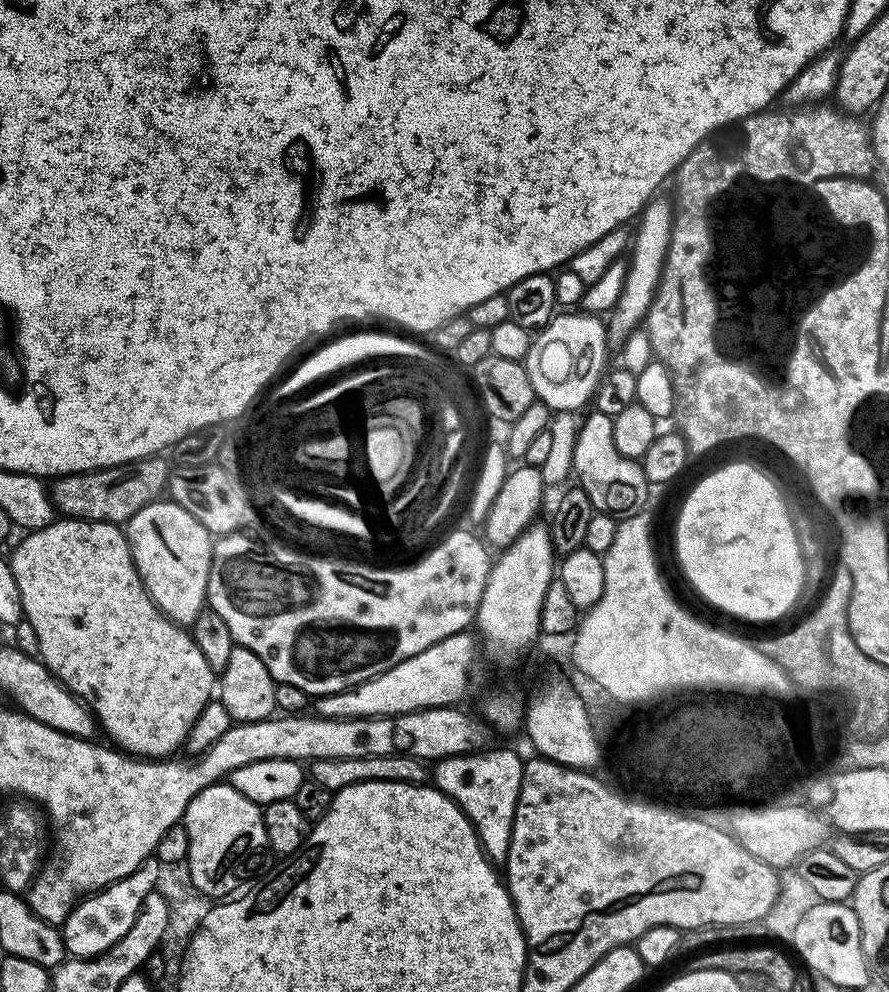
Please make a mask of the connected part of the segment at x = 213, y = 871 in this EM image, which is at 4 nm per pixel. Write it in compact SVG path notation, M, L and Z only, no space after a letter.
M221 782L203 788L188 803L182 823L190 834L190 850L186 861L190 878L204 896L231 897L241 887L239 884L243 880L251 881L269 863L270 853L261 805L246 798L246 794L234 790L231 783Z

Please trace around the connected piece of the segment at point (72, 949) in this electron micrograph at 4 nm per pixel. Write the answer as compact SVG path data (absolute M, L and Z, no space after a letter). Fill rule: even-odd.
M146 859L137 872L103 889L102 895L96 894L77 903L62 925L67 955L81 960L91 960L93 956L101 956L103 952L113 948L119 940L126 938L126 930L134 926L134 918L138 918L138 910L146 894L157 891L161 867L159 860ZM100 896L104 896L104 900Z

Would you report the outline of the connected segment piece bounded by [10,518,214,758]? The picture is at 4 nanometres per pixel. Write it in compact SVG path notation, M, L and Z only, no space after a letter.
M56 518L45 528L29 531L28 536L17 548L10 552L10 567L14 574L14 582L18 586L20 601L24 607L23 619L28 620L37 635L39 659L56 675L64 687L69 688L75 696L79 696L96 717L102 732L109 736L117 749L137 758L168 758L173 755L176 747L183 745L188 739L188 732L194 726L198 714L206 707L214 696L214 673L210 662L206 662L202 650L193 642L191 635L181 625L172 623L160 607L152 601L148 589L132 561L132 551L128 549L128 537L115 524L106 522L90 522L89 520L73 520Z

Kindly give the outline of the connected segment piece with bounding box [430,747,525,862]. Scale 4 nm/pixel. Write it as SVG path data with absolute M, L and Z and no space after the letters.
M495 748L437 760L430 776L435 787L460 805L461 810L467 814L468 821L475 826L476 835L479 836L480 843L484 845L489 857L499 862L508 855L508 840L512 836L516 804L520 800L525 761L520 760L519 754L512 748Z

